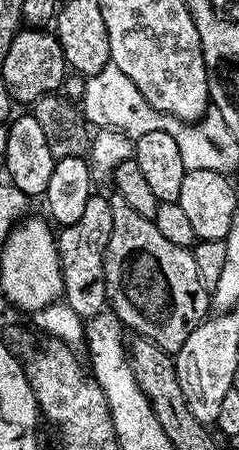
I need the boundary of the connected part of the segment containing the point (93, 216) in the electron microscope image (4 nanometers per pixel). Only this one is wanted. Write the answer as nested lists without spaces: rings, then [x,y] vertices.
[[[94,193],[86,201],[86,209],[82,217],[74,221],[74,225],[60,227],[56,235],[56,248],[60,254],[60,268],[62,269],[63,302],[68,304],[74,313],[87,321],[98,313],[106,310],[108,294],[104,280],[104,254],[106,245],[110,241],[112,218],[110,217],[109,196]]]

